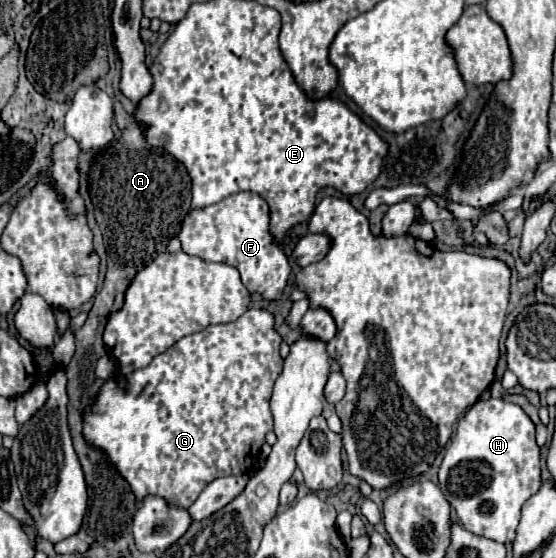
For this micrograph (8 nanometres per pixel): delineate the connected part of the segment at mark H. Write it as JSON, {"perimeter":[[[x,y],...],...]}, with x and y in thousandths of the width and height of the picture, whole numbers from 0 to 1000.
{"perimeter":[[[860,717],[824,756],[820,778],[809,789],[809,803],[791,835],[791,878],[820,910],[831,943],[860,961],[892,971],[924,971],[928,943],[935,932],[939,903],[971,878],[971,810],[960,785],[960,760],[942,735],[910,717]]]}

